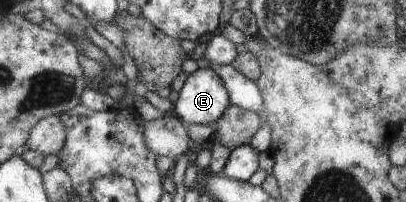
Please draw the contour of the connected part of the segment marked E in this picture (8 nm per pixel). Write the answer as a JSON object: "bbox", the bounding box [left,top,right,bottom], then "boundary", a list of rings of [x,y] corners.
{"bbox":[174,64,232,127],"boundary":[[[203,64],[199,70],[196,70],[192,75],[187,76],[187,79],[179,92],[179,97],[174,103],[174,113],[184,120],[188,125],[205,124],[216,127],[216,123],[220,121],[224,112],[232,105],[231,93],[228,91],[220,74],[212,69],[207,64]]]}

